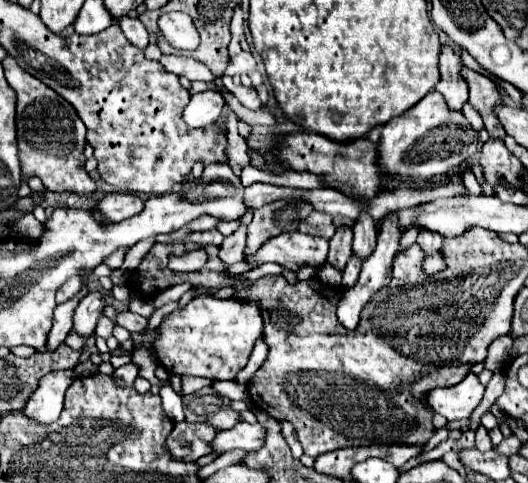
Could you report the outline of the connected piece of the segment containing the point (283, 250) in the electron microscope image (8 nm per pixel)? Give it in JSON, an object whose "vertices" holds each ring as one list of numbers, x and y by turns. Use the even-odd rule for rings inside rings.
{"vertices":[[283,232,267,240,257,254,251,256,251,264,259,266,265,262,277,262,289,270,297,270,303,264,321,266,327,260,329,240,321,236,309,236,303,232]]}

